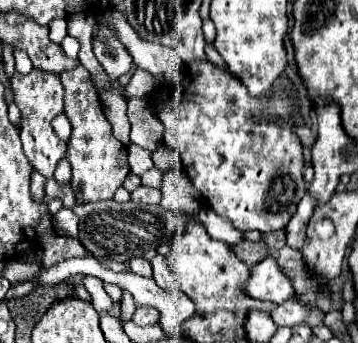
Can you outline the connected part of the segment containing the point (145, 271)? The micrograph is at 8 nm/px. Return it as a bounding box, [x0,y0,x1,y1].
[128,257,152,277]

